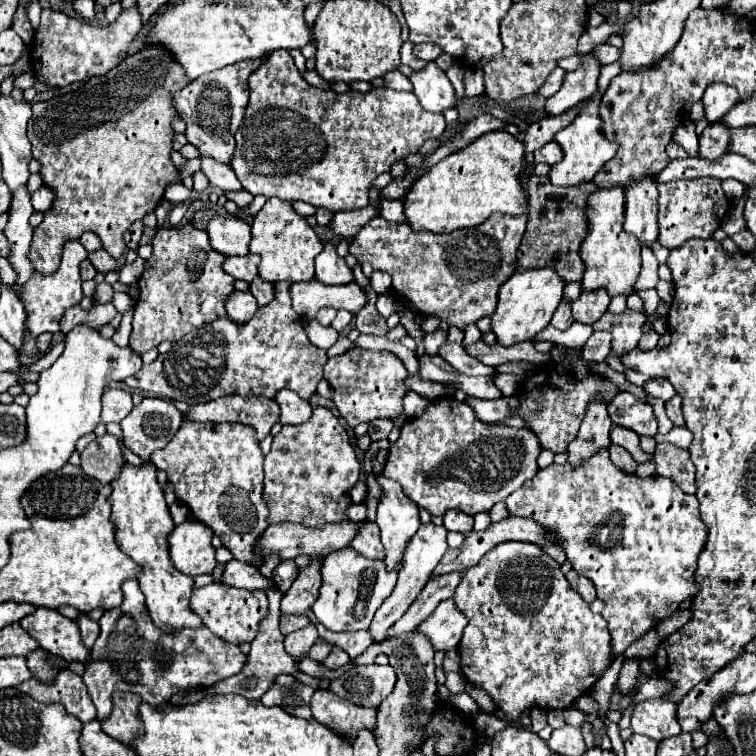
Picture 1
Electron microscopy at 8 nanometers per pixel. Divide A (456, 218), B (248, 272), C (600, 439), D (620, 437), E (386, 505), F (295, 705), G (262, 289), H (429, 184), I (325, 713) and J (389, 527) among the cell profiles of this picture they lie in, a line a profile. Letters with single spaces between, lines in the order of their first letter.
A H
B
C
D
E J
F
G
I

